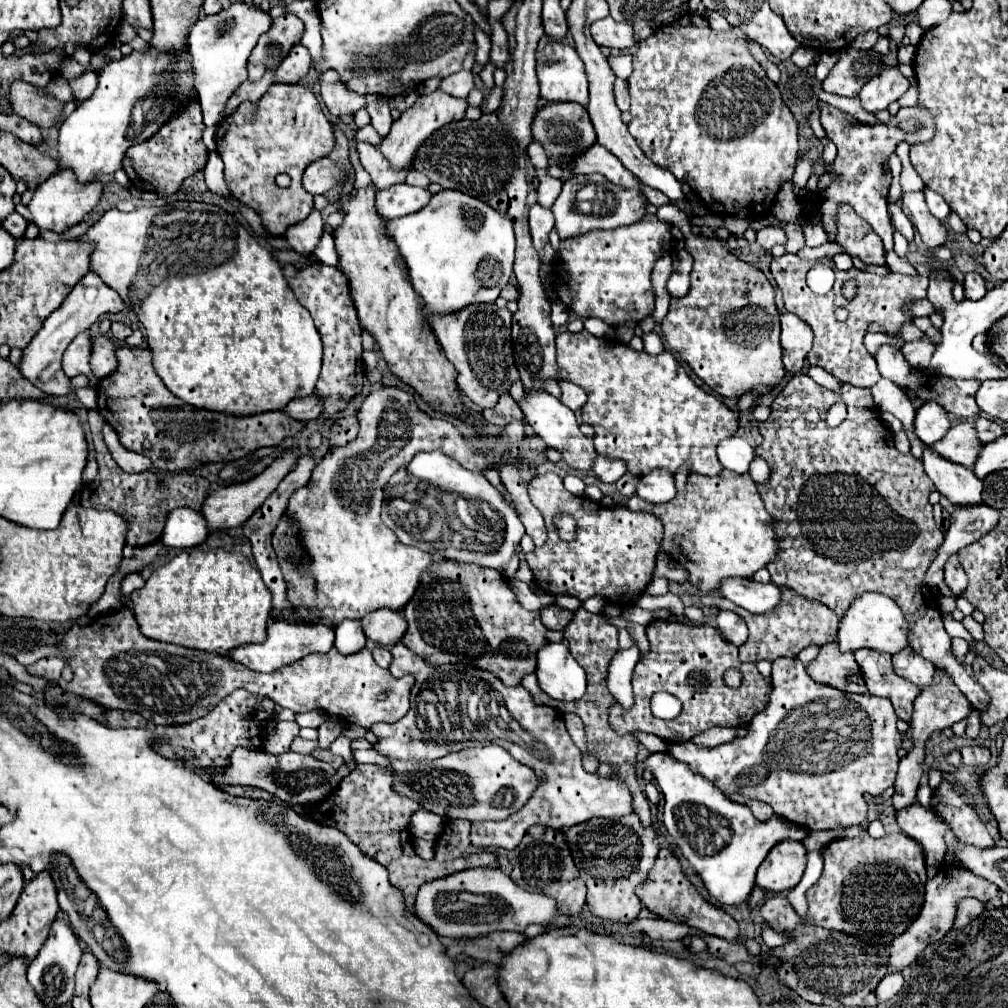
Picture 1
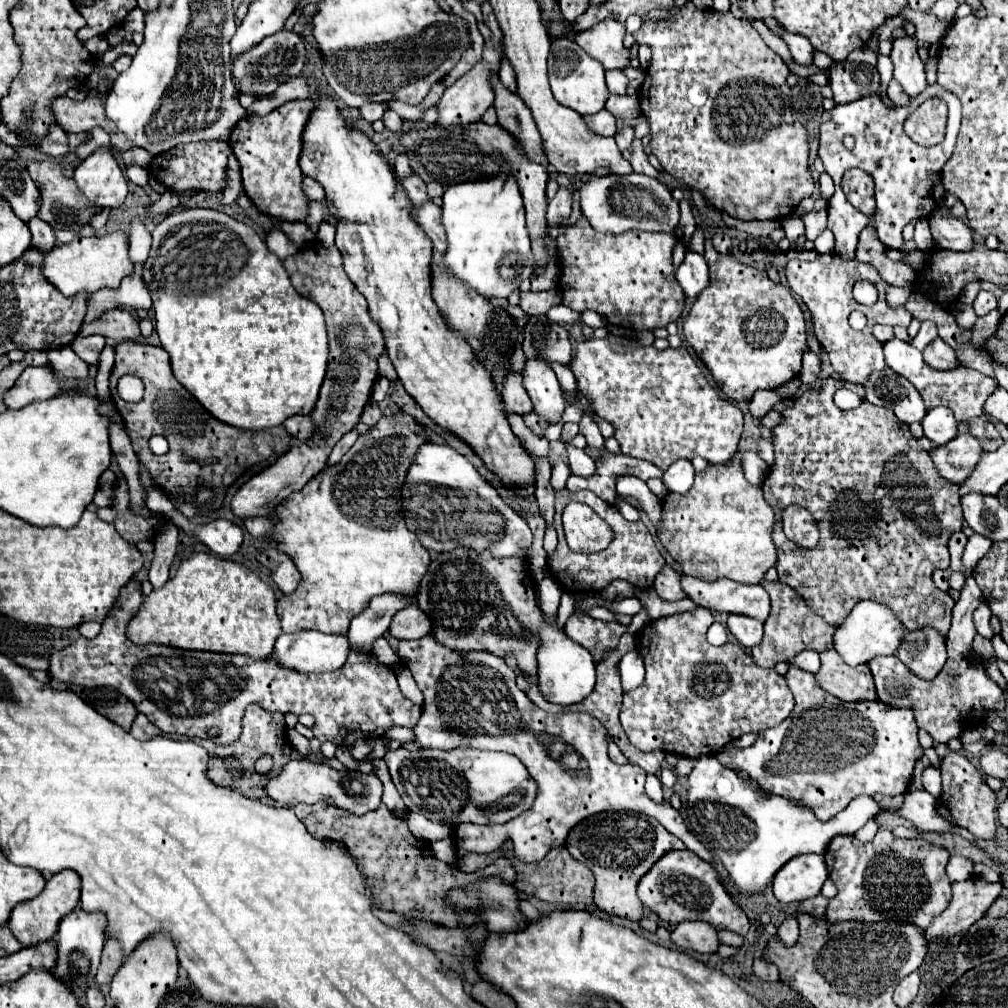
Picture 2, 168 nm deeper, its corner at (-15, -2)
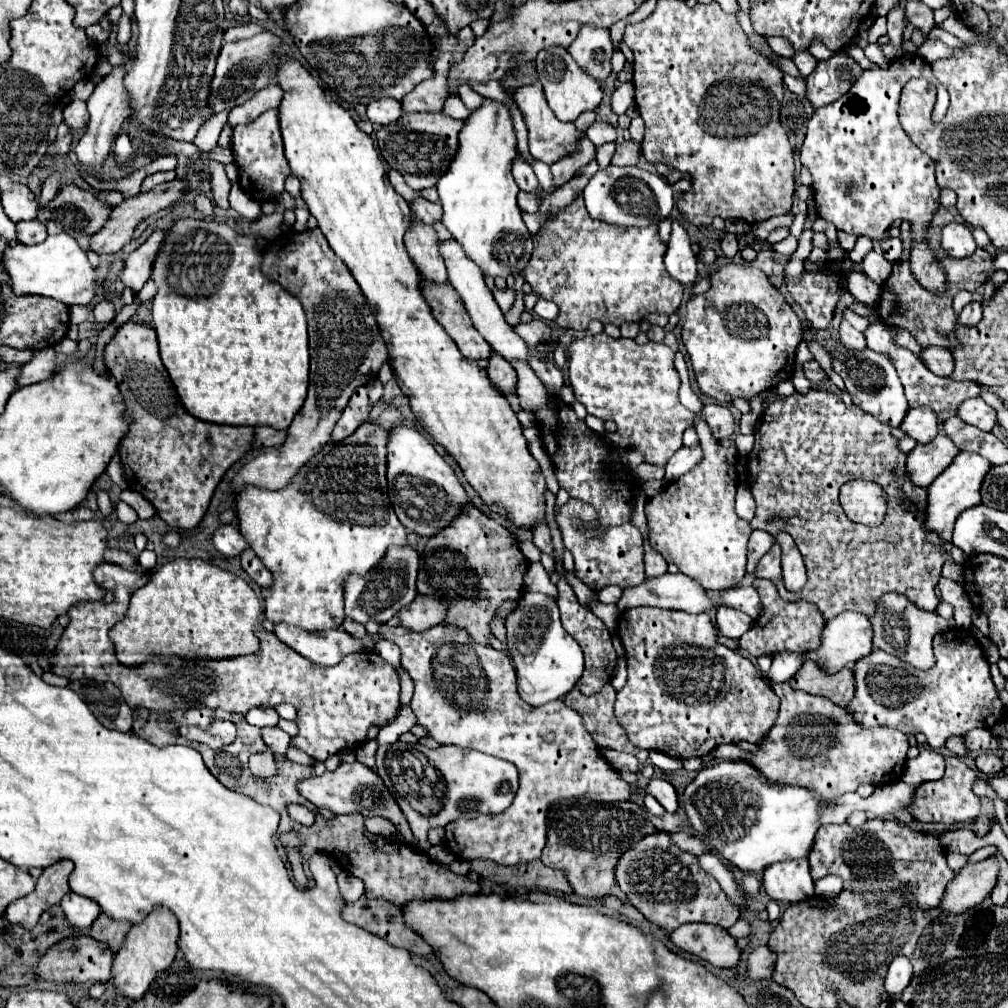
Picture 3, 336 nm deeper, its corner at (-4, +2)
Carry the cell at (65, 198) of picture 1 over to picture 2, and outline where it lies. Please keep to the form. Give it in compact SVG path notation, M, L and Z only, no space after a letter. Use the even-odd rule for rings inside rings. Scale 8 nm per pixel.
M111 146L97 148L85 158L75 170L75 180L87 200L101 208L117 208L127 196L127 180Z

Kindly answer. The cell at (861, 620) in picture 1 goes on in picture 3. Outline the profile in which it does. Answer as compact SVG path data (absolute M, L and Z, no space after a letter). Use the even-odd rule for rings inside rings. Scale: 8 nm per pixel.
M842 612L836 618L828 620L822 632L822 646L814 652L816 662L822 662L828 672L838 672L844 666L852 666L858 658L864 658L872 652L872 624L868 616L860 612Z

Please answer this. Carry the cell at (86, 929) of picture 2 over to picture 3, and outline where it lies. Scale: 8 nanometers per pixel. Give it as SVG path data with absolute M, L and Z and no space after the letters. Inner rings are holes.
M68 892L62 902L60 908L64 910L64 918L66 922L78 930L78 932L88 932L88 928L92 926L92 922L98 918L98 914L102 912L100 906L84 896L78 896L74 892Z

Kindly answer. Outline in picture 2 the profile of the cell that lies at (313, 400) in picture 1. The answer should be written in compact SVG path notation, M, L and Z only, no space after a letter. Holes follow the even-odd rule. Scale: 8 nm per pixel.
M291 416L283 422L283 428L297 440L307 440L313 434L311 416Z

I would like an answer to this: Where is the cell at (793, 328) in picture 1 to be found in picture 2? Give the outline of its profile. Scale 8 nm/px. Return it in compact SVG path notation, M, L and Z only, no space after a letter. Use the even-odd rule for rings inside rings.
M805 352L805 354L803 354L803 370L801 370L801 374L799 374L799 380L801 380L805 386L813 384L813 382L817 380L817 376L819 376L819 370L821 370L819 358L817 358L813 352Z

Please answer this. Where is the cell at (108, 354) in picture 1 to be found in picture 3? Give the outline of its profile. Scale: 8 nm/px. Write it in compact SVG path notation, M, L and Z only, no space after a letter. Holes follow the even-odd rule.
M66 336L64 340L60 340L60 344L58 344L54 350L60 352L60 354L66 354L66 356L72 356L72 354L76 354L76 350L78 350L78 342L76 342L76 340L70 340L70 338Z

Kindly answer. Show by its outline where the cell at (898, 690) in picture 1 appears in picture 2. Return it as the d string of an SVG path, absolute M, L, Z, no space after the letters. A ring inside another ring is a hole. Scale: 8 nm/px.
M877 656L869 668L875 678L877 700L891 708L911 708L919 728L929 732L937 744L947 744L963 730L985 722L989 712L1005 708L1003 690L987 676L983 662L975 656L947 660L937 678L929 682L917 678L897 656Z

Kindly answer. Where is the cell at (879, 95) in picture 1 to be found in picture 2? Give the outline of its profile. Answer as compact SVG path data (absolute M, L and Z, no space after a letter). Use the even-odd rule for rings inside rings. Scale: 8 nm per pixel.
M911 36L895 38L891 60L895 64L893 76L899 80L903 90L909 96L921 94L925 90L927 82L925 82L925 72L923 72L923 60L917 54L915 38L911 38Z

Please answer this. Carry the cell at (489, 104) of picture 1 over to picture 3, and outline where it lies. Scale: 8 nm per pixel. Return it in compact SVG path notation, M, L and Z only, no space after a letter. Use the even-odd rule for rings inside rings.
M522 154L516 156L516 160L512 164L512 174L514 174L514 180L520 186L520 190L532 192L538 188L538 180L536 180L536 174L532 170L532 164Z

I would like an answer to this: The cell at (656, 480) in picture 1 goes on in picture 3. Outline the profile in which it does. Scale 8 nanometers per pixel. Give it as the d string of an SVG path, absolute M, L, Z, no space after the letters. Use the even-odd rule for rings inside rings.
M696 446L696 448L680 448L668 462L666 462L666 474L664 474L664 478L668 480L668 482L674 482L676 478L680 478L680 476L684 476L688 470L692 470L698 462L702 460L702 450L700 450L700 446Z

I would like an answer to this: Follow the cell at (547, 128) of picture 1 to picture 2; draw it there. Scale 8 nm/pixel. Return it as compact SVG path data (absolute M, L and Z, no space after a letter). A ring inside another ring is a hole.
M601 110L593 116L585 116L587 126L601 136L615 136L615 116L609 110Z

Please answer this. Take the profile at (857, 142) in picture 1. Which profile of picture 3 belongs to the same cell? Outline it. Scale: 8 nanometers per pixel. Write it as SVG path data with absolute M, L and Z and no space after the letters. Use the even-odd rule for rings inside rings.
M904 54L902 58L894 60L888 70L882 70L882 68L864 70L864 74L854 82L852 90L844 98L840 98L828 106L822 106L812 114L812 118L808 122L806 140L800 150L800 160L812 172L812 188L814 188L818 216L824 218L826 222L832 222L836 226L836 230L852 232L856 236L868 236L872 240L882 240L888 236L886 232L896 220L910 220L913 243L910 254L911 270L916 280L924 288L940 294L940 290L944 290L946 274L938 266L938 262L934 260L934 254L928 250L928 246L924 244L923 240L924 230L940 206L940 188L934 178L936 162L906 138L906 134L898 122L900 90L904 88L904 84L910 78L926 78L928 82L932 82L938 88L938 100L936 100L932 112L932 120L940 122L948 110L948 90L934 78L930 64L926 60L922 60L916 54ZM848 184L854 184L856 188L846 190Z

